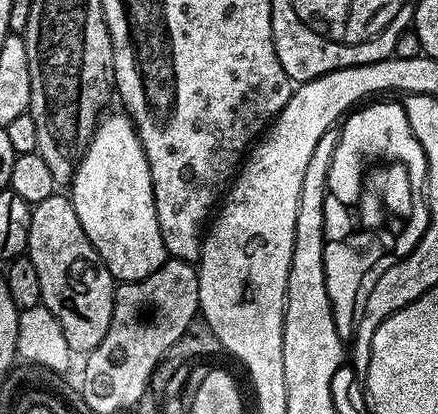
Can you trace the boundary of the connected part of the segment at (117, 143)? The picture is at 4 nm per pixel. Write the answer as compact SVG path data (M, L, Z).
M119 112L112 113L109 117L107 114L97 124L96 133L84 152L84 158L80 161L76 174L72 177L70 196L74 211L78 211L78 223L82 223L82 231L86 231L90 243L94 243L102 263L106 263L113 278L123 283L146 279L146 275L158 271L158 267L165 263L166 254L162 243L162 231L158 227L150 163L146 159L146 151L142 147L140 136L136 133L132 118L127 112Z

